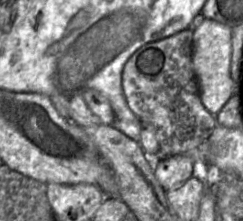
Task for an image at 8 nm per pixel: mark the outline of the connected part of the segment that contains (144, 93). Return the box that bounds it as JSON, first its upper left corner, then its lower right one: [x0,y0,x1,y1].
[122,28,217,156]

